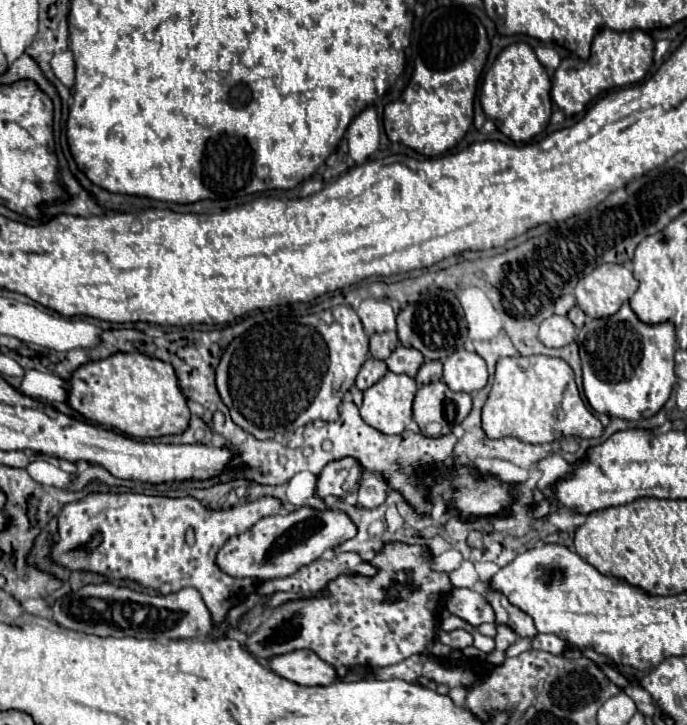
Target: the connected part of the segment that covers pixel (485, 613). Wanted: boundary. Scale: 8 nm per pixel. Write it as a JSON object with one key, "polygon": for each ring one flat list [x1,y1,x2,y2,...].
{"polygon":[[455,588,447,598,447,608,473,628,481,626,483,622,495,622,489,602,469,588]]}

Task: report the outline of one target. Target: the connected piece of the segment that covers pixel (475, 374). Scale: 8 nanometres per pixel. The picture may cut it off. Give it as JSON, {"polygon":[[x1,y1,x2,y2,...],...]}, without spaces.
{"polygon":[[459,348,443,364,443,382,453,392,475,392,487,384,487,366,485,360,475,354]]}

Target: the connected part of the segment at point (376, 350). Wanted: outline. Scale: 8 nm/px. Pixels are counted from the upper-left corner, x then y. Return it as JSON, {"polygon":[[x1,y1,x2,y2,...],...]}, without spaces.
{"polygon":[[381,332,371,336,371,356,377,360,387,360,397,346,399,346,397,332]]}

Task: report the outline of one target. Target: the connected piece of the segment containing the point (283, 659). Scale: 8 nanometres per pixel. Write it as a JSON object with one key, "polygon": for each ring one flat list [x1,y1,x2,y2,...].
{"polygon":[[295,650,267,660,267,666,281,678,301,686,327,686,337,674,311,650]]}

